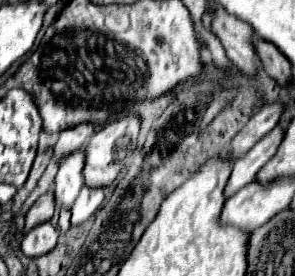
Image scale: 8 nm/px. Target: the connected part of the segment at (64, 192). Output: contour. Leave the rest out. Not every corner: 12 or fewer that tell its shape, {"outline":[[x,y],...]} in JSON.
{"outline":[[84,153],[68,155],[54,179],[54,201],[70,209],[82,189]]}

